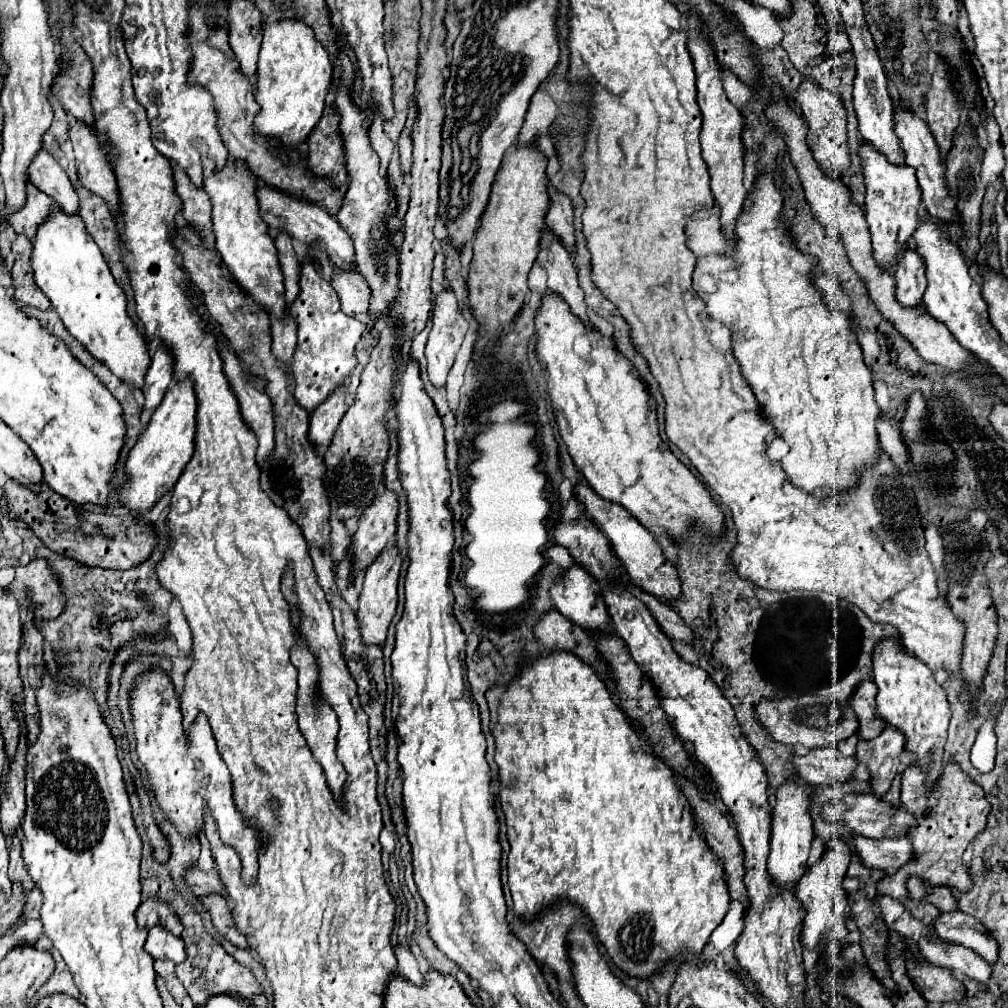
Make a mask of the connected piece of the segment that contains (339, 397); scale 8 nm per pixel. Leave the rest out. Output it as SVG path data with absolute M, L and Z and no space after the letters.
M338 386L326 400L310 414L310 440L314 440L316 446L330 444L334 438L334 432L344 416L346 408L346 386Z

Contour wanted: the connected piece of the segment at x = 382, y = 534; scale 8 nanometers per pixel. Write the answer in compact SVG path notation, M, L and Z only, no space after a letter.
M384 488L384 492L362 512L358 530L352 538L354 572L370 566L378 552L392 544L396 534L396 514L398 494L390 488Z

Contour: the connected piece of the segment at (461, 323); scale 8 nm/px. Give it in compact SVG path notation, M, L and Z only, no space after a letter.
M452 292L438 294L432 322L434 326L426 344L428 378L436 388L442 388L468 330L468 322L458 312L458 302Z

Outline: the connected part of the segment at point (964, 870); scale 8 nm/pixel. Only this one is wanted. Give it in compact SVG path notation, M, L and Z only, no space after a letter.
M954 760L948 762L948 772L944 772L932 786L926 784L926 774L922 774L922 768L918 764L906 766L902 772L900 802L902 808L906 808L918 818L918 826L912 828L908 834L910 842L914 844L916 862L880 880L878 894L902 898L902 902L912 910L912 914L924 920L932 928L932 922L940 912L930 904L918 904L910 900L906 890L906 880L908 876L920 876L928 884L944 884L948 888L958 888L962 892L970 890L972 878L968 866L962 862L962 854L968 848L968 844L974 840L974 836L985 829L991 805L984 798L982 786L972 782L970 776Z

